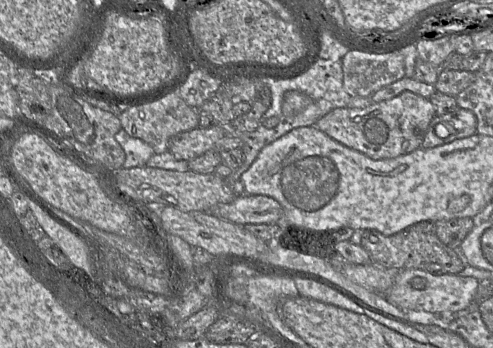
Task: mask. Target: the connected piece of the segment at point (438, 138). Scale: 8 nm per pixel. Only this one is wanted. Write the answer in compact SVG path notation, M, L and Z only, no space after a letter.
M459 108L453 112L435 116L431 120L421 143L422 148L434 148L477 133L475 114Z

